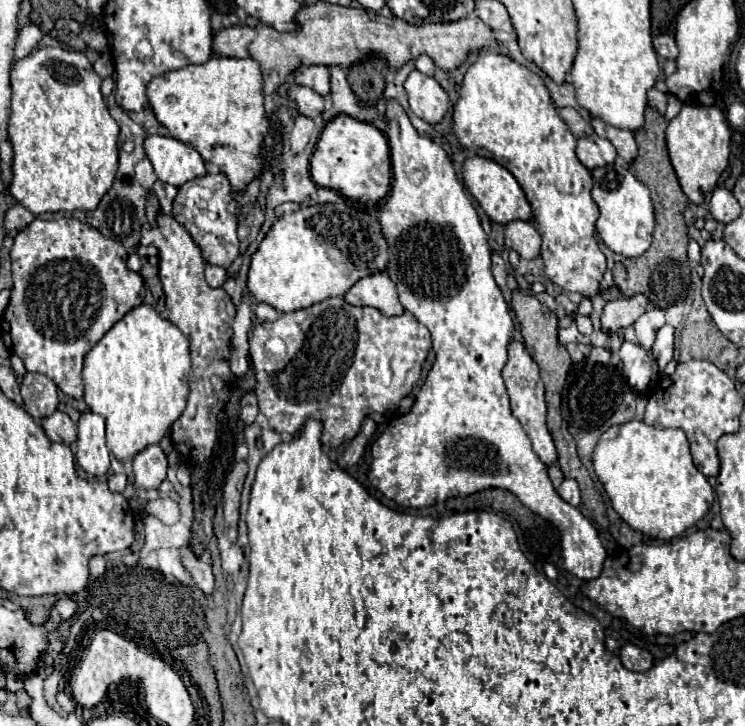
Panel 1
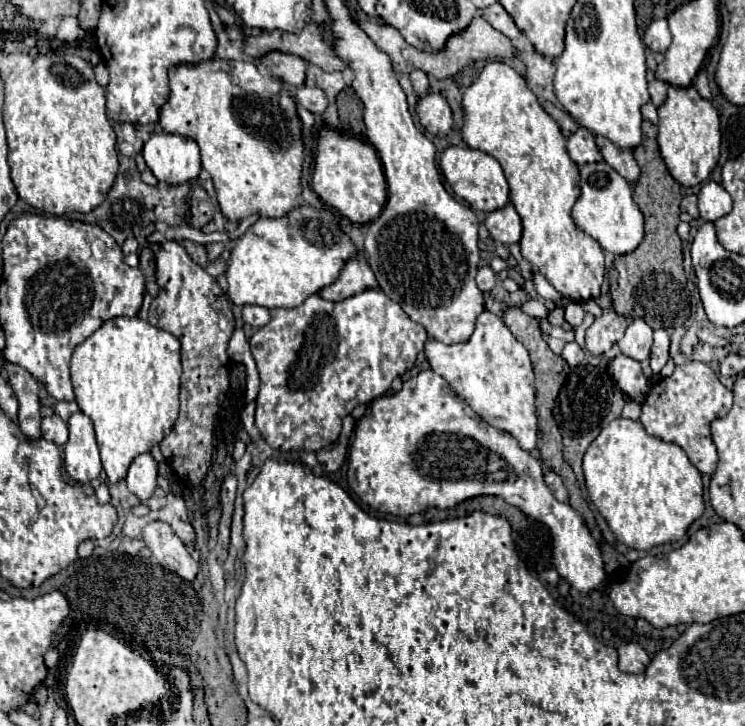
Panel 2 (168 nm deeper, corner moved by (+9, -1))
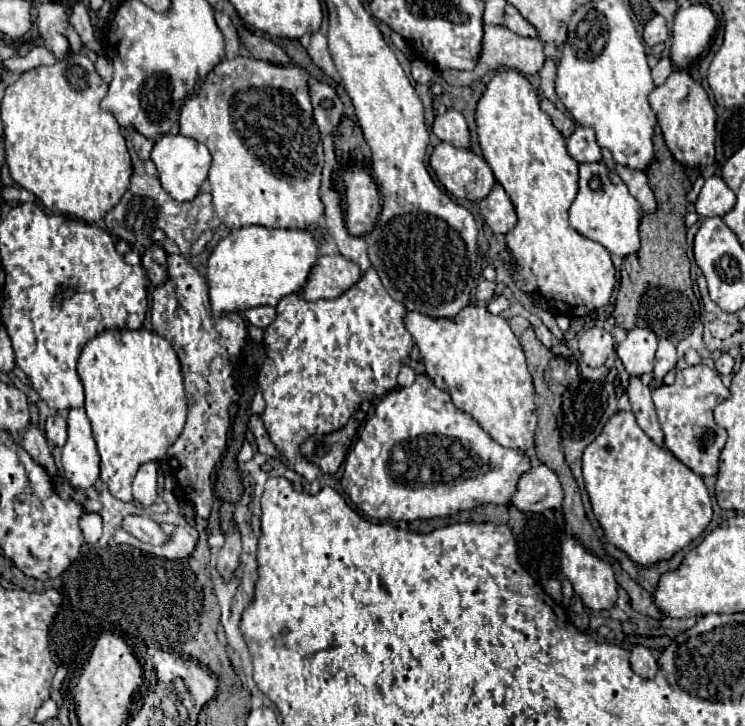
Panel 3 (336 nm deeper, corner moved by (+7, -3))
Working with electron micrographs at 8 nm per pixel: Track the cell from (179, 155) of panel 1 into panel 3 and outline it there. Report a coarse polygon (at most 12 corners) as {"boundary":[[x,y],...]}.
{"boundary":[[183,134],[151,150],[161,186],[177,202],[199,194],[207,146]]}

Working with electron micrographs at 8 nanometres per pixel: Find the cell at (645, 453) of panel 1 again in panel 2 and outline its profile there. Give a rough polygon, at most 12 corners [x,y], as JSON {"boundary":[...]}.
{"boundary":[[613,420],[589,444],[591,502],[635,550],[705,510],[683,448]]}

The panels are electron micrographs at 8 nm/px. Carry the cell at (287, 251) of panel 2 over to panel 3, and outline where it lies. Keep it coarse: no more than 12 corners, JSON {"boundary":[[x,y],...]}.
{"boundary":[[231,230],[207,258],[213,316],[301,292],[323,240]]}

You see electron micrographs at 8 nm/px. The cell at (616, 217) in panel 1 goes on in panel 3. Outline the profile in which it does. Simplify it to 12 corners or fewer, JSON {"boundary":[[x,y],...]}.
{"boundary":[[603,162],[579,164],[569,222],[623,258],[641,206]]}

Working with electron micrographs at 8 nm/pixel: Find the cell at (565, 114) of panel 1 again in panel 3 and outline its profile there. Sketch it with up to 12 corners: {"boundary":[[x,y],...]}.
{"boundary":[[547,98],[541,108],[549,114],[555,128],[569,138],[575,122],[557,110]]}

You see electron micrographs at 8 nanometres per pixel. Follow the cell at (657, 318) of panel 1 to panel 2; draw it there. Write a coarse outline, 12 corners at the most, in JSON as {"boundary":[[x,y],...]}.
{"boundary":[[633,318],[619,340],[623,354],[641,362],[649,358],[651,326]]}

